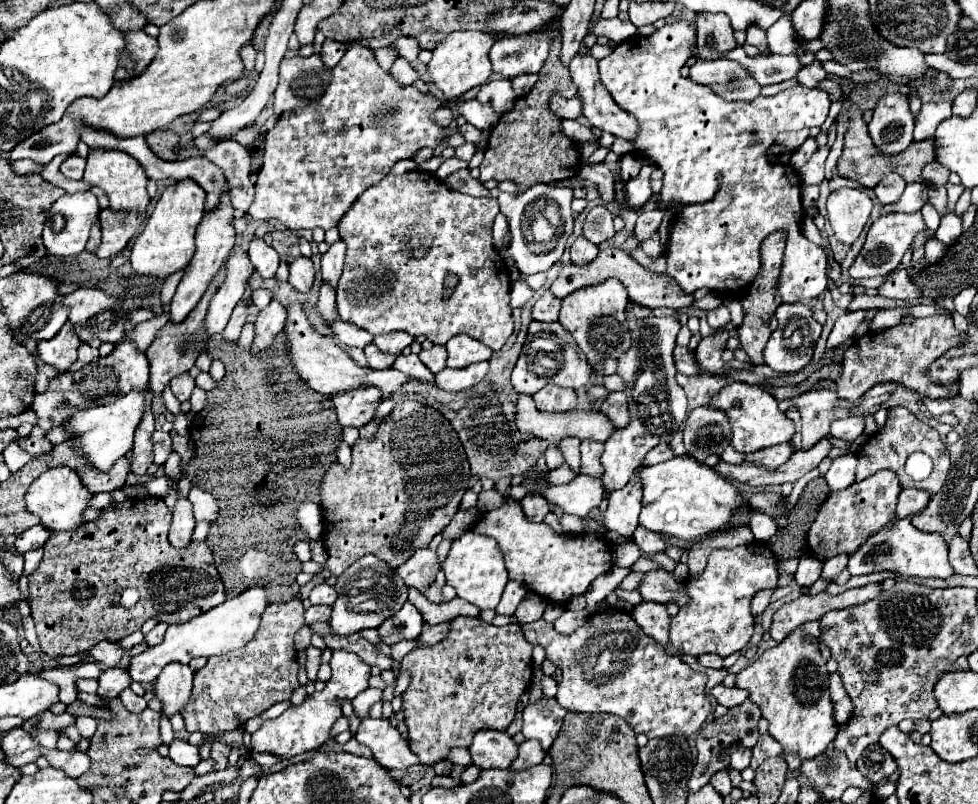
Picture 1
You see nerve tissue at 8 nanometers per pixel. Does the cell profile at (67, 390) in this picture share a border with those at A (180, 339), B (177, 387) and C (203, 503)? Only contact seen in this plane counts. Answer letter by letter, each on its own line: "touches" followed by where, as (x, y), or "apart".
A: touches (148, 369)
B: apart
C: apart

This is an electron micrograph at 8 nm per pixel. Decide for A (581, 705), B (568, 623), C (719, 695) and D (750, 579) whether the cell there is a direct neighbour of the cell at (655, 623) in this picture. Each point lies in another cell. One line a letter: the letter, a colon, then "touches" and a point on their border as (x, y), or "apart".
A: touches (645, 632)
B: apart
C: apart
D: touches (668, 633)

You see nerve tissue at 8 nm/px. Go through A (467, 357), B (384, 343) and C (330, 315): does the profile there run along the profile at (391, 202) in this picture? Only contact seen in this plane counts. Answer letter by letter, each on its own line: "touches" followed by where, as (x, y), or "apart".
A: touches (470, 337)
B: touches (394, 331)
C: touches (335, 303)

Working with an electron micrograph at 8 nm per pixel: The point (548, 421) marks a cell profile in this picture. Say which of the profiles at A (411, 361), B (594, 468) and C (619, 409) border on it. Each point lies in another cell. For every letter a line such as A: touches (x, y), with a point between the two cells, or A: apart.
A: apart
B: touches (593, 439)
C: touches (606, 416)

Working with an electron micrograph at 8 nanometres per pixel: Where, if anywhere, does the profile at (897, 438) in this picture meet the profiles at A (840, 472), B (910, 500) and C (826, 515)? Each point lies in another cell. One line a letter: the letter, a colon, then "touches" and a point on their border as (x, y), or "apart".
A: touches (856, 467)
B: touches (918, 489)
C: touches (883, 469)

